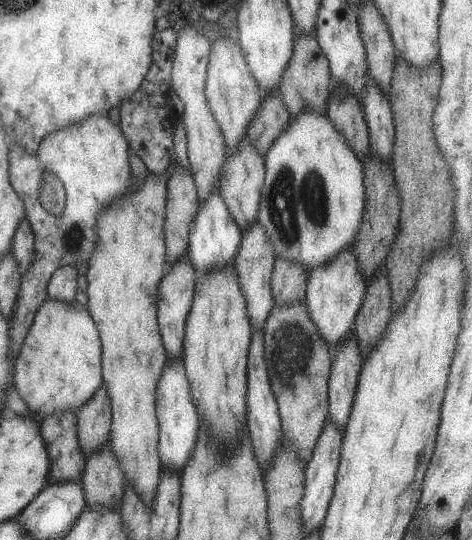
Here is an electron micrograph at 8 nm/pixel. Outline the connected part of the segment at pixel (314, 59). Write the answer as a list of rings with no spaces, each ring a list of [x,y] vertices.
[[[296,30],[292,56],[290,56],[287,66],[284,68],[284,74],[280,78],[277,89],[289,112],[289,118],[294,118],[296,114],[300,114],[302,110],[308,110],[308,108],[312,108],[312,110],[316,108],[316,112],[325,114],[326,96],[331,80],[328,65],[326,56],[322,54],[320,46],[316,42],[315,32],[306,36],[304,32]]]

